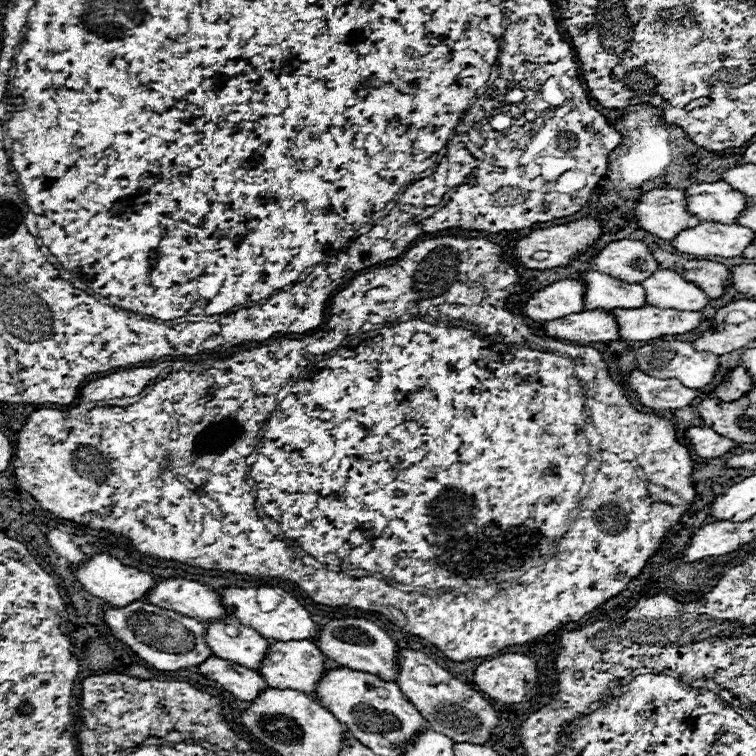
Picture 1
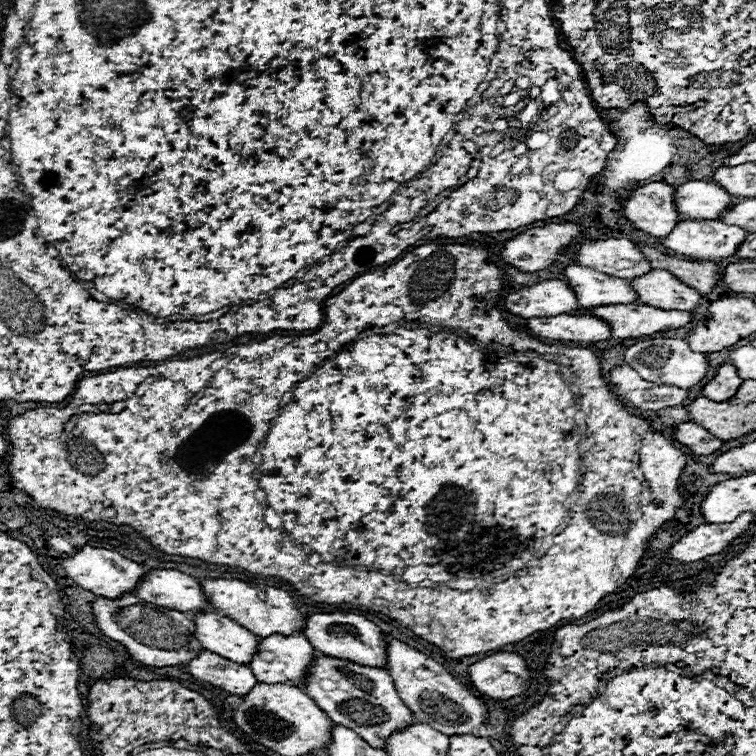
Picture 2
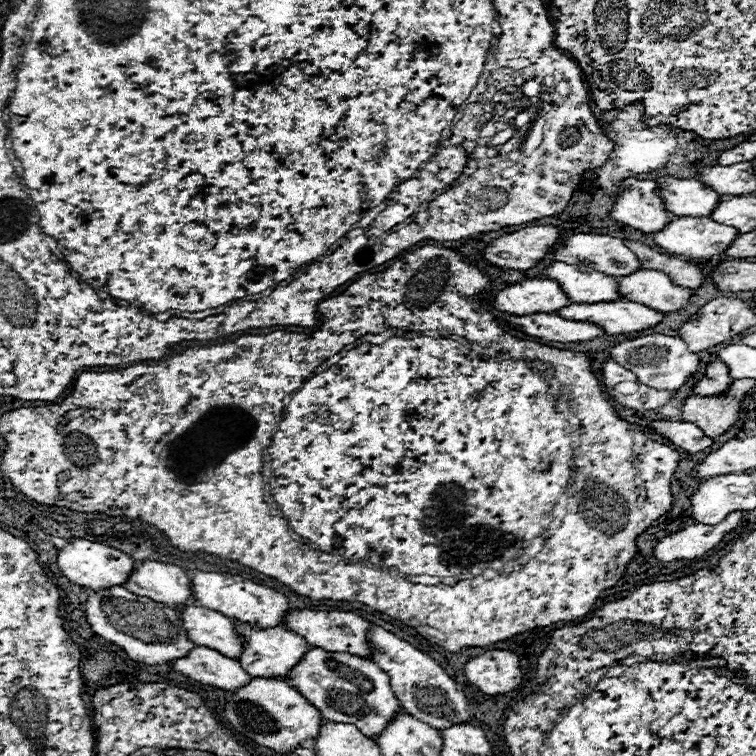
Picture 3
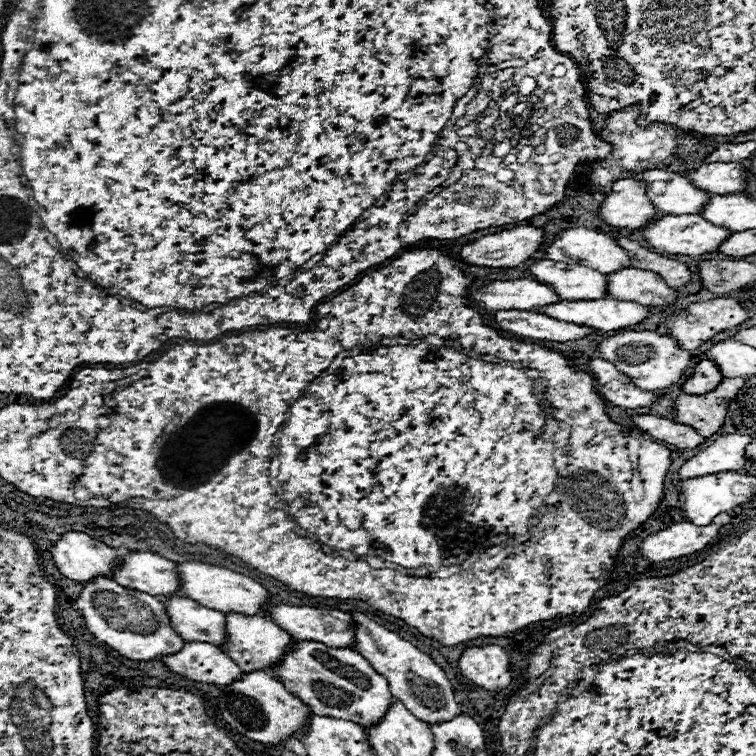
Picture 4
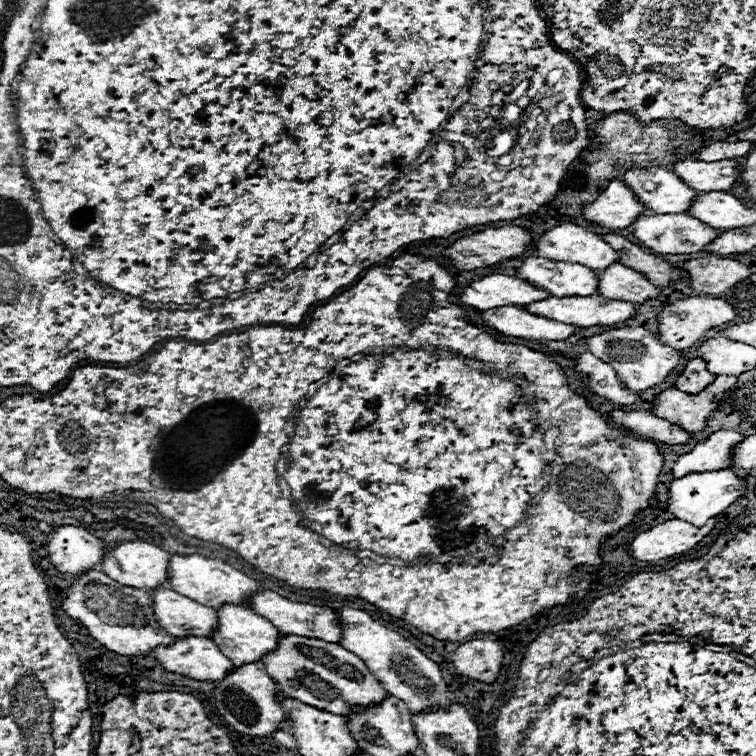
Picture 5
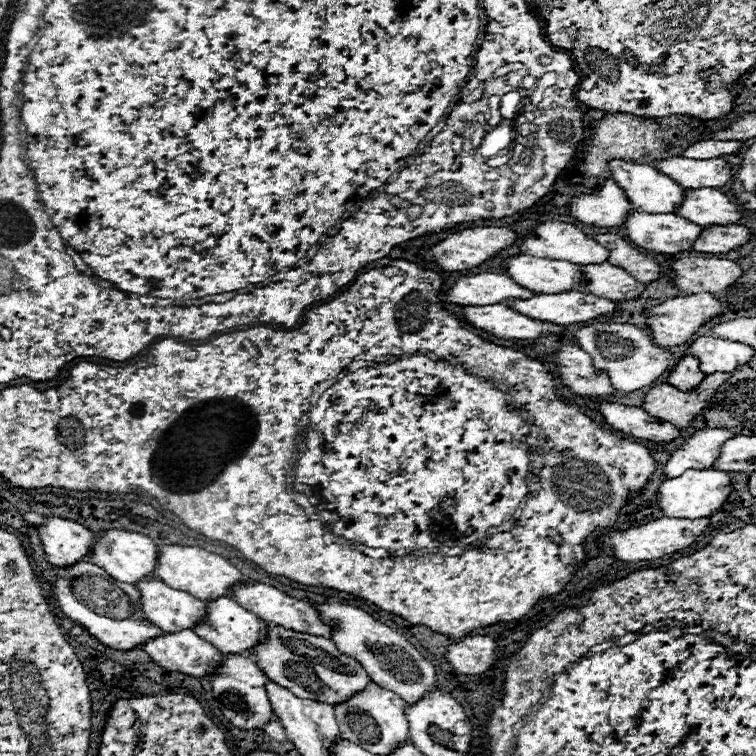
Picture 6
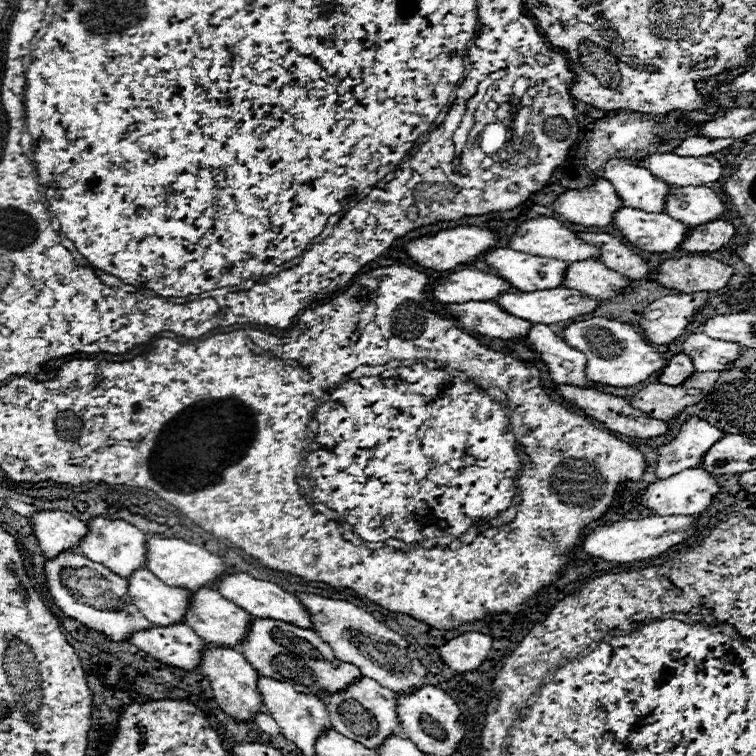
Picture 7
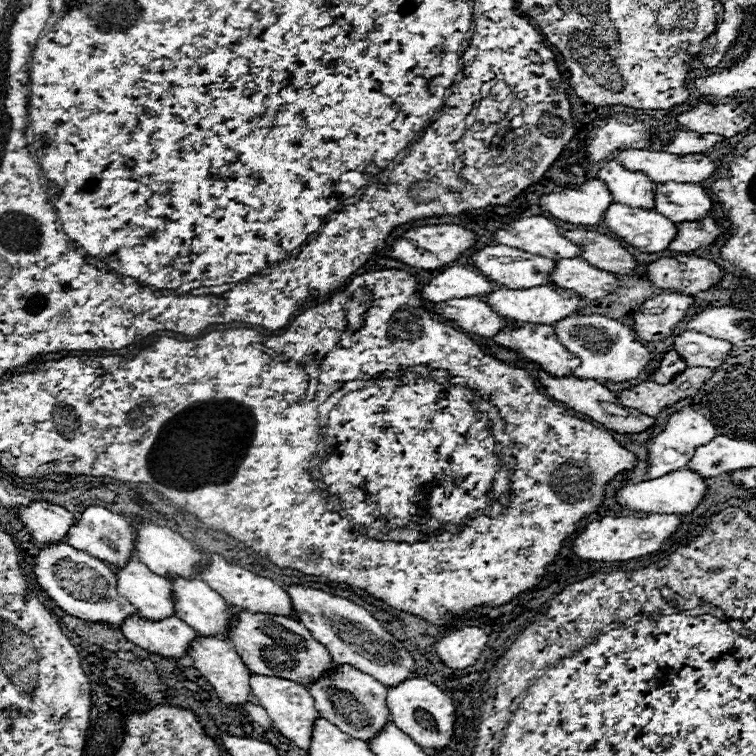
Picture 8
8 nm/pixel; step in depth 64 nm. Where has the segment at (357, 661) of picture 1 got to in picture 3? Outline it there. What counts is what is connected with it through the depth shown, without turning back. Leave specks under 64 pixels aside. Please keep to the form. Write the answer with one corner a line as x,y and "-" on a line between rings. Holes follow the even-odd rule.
290,610
284,616
284,624
290,632
302,636
308,644
320,646
328,652
350,652
362,658
368,658
370,650
366,644
366,630
368,630
368,620
364,620
362,616
354,614
354,612
326,612
326,610

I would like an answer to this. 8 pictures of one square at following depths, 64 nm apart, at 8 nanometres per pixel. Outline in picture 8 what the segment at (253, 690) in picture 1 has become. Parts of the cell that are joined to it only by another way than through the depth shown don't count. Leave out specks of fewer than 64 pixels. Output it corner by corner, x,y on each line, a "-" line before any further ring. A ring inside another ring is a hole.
132,614
124,620
122,634
136,646
174,660
184,656
188,644
196,638
196,632
176,616
146,620
144,616

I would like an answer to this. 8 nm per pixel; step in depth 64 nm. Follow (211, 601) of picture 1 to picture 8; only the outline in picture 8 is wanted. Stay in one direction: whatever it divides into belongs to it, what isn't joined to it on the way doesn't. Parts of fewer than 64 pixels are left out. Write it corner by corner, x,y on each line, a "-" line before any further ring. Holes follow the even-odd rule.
88,506
84,512
76,514
76,524
66,534
66,542
78,550
84,550
96,558
100,558
106,564
118,564
122,566
128,556
134,556
134,530
128,526
126,518
120,514
114,514
112,510
104,506

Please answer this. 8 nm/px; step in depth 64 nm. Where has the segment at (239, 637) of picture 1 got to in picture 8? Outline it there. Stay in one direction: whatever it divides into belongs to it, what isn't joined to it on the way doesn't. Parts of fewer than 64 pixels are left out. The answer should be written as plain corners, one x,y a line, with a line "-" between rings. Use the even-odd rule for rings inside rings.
130,560
124,568
110,566
116,572
116,590
126,596
142,616
150,620
162,620
174,614
174,602
170,596
170,582
152,572
140,560

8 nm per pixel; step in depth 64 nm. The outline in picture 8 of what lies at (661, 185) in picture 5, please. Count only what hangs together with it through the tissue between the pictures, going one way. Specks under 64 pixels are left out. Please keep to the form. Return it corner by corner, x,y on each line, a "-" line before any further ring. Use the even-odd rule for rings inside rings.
612,160
596,174
596,178
612,190
610,194
618,204
634,204
634,208
654,208
654,182
648,180
642,172
630,172
622,168
618,160

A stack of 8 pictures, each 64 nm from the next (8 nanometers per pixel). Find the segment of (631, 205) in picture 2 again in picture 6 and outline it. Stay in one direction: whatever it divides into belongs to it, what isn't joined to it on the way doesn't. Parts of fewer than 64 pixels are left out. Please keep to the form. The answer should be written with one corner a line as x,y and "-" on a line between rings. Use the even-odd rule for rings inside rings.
606,180
594,194
572,196
568,212
572,218
594,226
622,226
628,212
632,212
630,202
614,180

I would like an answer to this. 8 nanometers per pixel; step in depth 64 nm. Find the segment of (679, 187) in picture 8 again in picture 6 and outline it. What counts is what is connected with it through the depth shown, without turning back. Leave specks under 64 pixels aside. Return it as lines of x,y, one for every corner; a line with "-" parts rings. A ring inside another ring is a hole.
688,188
684,192
682,204
674,212
702,226
736,224
742,218
740,210
728,200
728,196
714,188

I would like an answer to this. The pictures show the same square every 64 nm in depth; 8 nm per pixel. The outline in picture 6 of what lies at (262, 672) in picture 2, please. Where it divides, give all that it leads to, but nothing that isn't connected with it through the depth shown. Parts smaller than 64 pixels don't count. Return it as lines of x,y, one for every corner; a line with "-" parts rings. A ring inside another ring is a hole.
222,596
212,602
206,602
206,608
208,608
206,618
194,626
194,632
198,632
198,636
202,636
204,640
210,640
210,644
214,644
220,652
226,654
252,652
252,646
266,636
268,624
264,620
258,620
258,616
254,616
252,612
248,612
246,608
242,608
230,598

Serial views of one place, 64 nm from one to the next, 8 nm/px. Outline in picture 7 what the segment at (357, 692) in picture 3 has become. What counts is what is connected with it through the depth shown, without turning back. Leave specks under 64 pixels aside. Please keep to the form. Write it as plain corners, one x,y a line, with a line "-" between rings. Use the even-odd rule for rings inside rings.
252,618
248,634
240,644
240,652
246,656
246,660
250,660
250,664
254,664
254,668
258,668
260,676
290,682
298,692
304,694
316,694
320,690
342,690
360,676
360,670
354,664
338,662
332,648
322,642
314,630
284,624
282,620

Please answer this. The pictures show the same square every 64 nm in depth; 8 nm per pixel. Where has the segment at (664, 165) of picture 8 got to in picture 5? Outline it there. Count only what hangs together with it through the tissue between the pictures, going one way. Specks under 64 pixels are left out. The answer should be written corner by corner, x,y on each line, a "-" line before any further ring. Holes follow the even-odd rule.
680,160
672,166
672,172
678,172
690,188
696,192
712,192
712,190
730,190
738,180
738,164
732,160

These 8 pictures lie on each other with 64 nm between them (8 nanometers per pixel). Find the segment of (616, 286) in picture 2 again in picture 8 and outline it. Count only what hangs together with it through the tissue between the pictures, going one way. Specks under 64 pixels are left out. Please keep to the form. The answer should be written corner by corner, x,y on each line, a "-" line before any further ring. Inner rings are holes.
504,244
476,248
468,256
468,262
476,264
480,274
486,274
488,280
500,286
504,284
506,288
532,288
532,286
550,284
548,274
554,268
554,260
534,256
-
502,256
512,256
514,262
500,262
498,258

